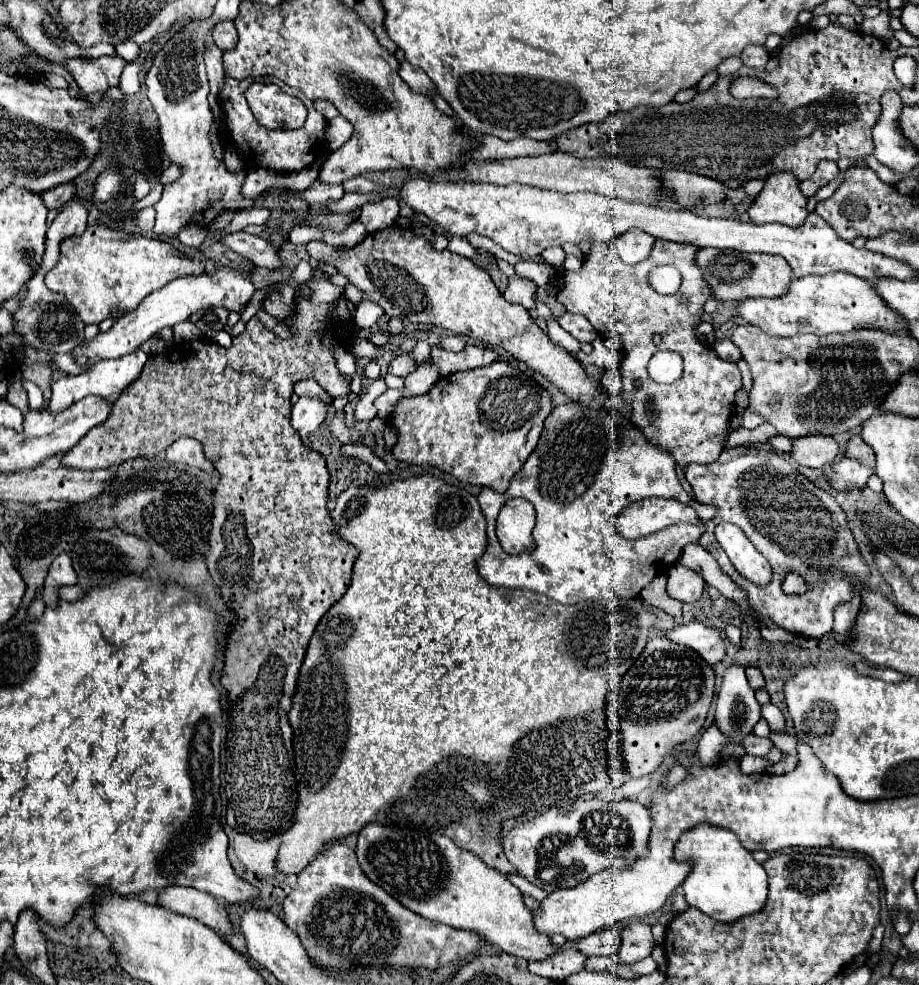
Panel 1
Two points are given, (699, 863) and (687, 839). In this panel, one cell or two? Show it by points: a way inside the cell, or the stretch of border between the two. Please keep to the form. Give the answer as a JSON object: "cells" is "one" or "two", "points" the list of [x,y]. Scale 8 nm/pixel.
{"cells":"one","points":[[688,852]]}

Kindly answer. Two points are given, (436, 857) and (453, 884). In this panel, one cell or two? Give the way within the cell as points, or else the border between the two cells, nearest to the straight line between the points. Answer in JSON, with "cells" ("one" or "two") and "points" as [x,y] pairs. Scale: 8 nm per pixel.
{"cells":"one","points":[[435,876]]}

